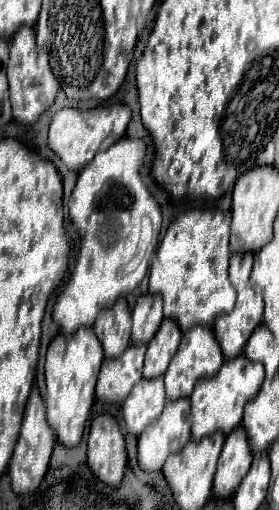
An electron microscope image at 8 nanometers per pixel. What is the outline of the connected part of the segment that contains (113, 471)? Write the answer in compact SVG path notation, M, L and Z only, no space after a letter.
M99 415L91 423L87 439L87 463L93 475L117 489L127 469L127 449L123 433L111 415Z

